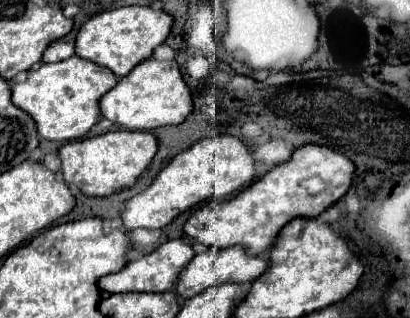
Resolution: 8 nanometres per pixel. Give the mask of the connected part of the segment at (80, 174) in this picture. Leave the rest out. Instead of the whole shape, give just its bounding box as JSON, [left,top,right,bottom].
[57,131,157,197]

